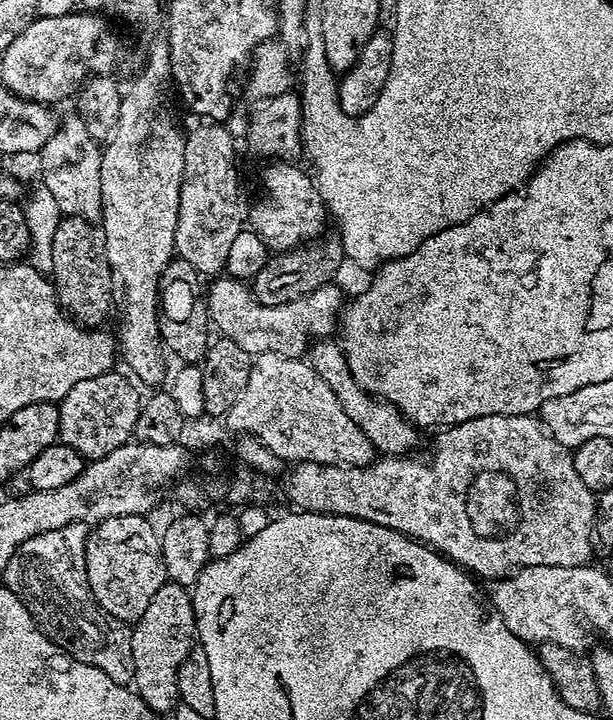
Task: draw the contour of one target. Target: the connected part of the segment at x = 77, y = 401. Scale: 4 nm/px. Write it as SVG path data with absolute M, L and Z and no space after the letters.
M113 370L98 374L98 378L86 378L86 382L78 382L78 386L74 386L74 390L70 390L70 394L59 401L59 443L76 450L85 461L102 458L110 454L110 450L118 450L118 446L133 439L142 396L136 393L137 385L121 372Z

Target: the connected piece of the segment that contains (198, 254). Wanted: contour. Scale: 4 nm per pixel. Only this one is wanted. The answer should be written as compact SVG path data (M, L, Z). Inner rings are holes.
M204 120L197 124L200 125L186 136L188 154L184 160L184 177L180 187L175 253L179 259L190 262L196 272L220 274L224 272L231 243L243 227L234 166L236 146L223 123Z

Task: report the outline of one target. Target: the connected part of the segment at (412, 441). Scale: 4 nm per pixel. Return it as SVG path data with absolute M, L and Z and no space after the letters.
M324 342L321 343L324 344L321 348L313 347L311 349L310 363L312 369L329 384L330 389L334 392L334 397L338 398L339 405L350 418L350 422L354 422L354 425L362 430L377 453L385 456L402 456L411 453L415 449L412 447L420 440L419 434L421 435L421 433L418 431L417 425L406 419L395 406L387 404L385 400L360 387L360 383L356 381L354 374L348 368L348 361L344 359L343 347L339 343L328 343L332 342Z

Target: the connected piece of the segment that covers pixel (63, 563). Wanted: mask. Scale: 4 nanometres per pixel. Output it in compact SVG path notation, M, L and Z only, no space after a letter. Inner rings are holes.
M71 524L22 542L2 573L2 583L24 603L28 613L36 619L36 625L63 652L86 666L102 670L102 674L114 678L114 682L131 685L129 625L103 612L88 585L84 547L89 531L87 524Z

